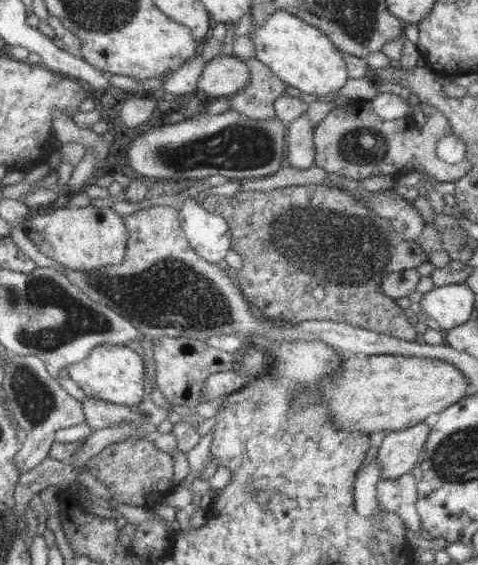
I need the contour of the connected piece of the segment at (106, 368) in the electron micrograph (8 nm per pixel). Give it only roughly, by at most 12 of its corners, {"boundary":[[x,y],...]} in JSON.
{"boundary":[[94,346],[65,376],[84,396],[131,408],[143,399],[141,357]]}

